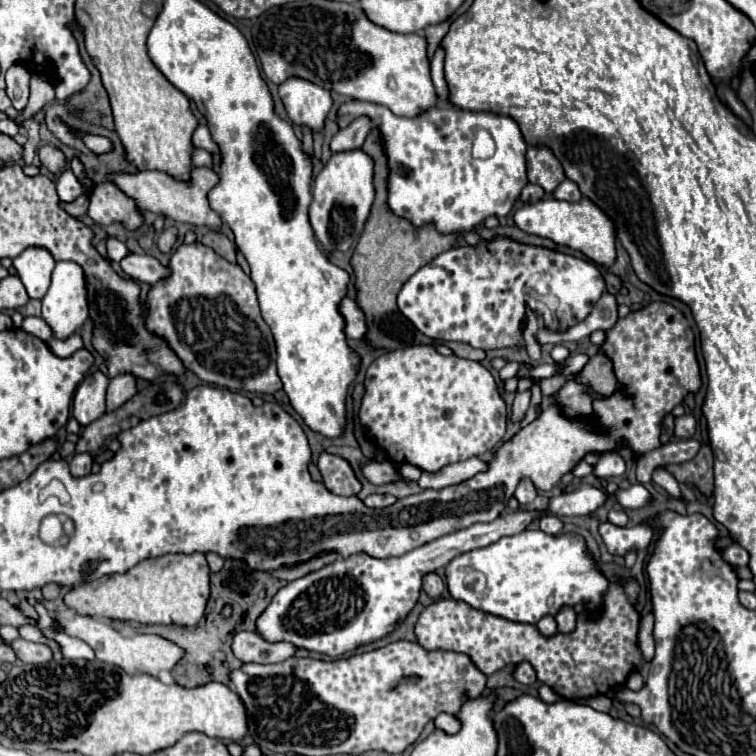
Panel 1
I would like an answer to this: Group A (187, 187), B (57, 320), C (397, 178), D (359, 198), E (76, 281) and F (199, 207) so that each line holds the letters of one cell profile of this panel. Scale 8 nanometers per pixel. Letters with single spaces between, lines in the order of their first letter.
A F
B E
C
D

